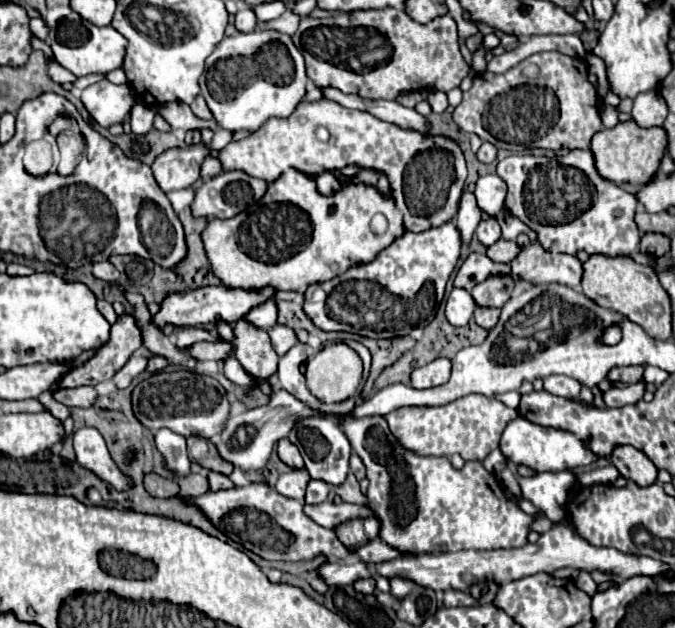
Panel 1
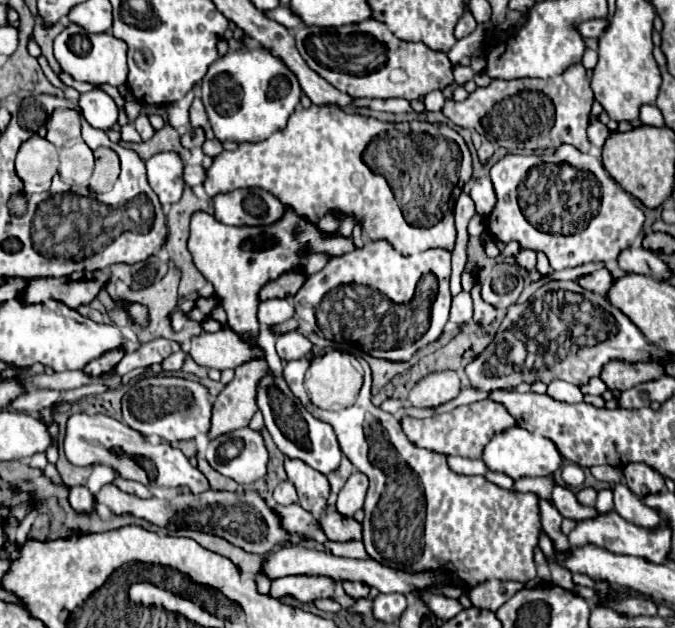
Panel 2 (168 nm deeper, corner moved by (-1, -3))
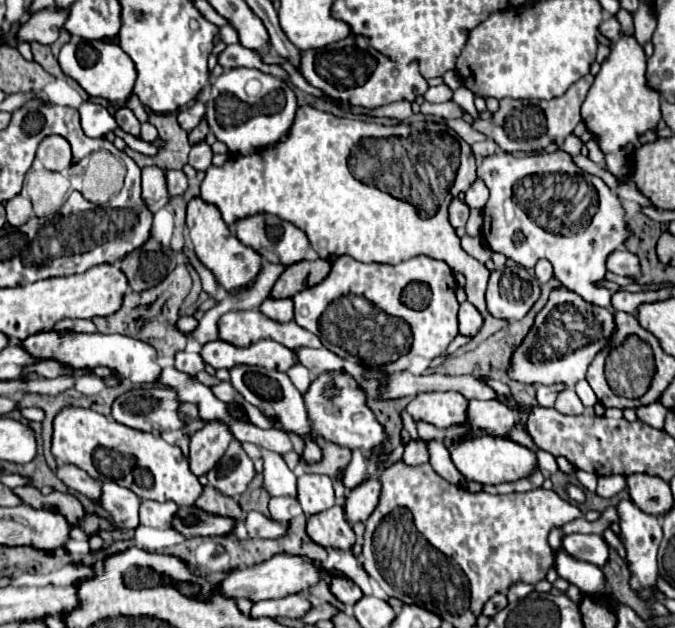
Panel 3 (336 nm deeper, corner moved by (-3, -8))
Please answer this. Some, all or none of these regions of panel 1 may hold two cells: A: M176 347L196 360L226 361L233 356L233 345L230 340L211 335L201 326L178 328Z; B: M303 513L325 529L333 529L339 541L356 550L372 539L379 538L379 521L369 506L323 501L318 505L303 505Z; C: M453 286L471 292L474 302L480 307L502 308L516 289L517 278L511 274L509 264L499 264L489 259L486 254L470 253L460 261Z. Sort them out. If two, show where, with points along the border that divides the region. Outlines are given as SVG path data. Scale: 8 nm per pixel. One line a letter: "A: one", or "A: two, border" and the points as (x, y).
A: two, border (219, 339), (195, 342), (187, 352)
B: two, border (372, 516), (354, 517), (338, 523), (333, 529)
C: two, border (510, 274), (491, 274), (478, 282), (471, 291)

